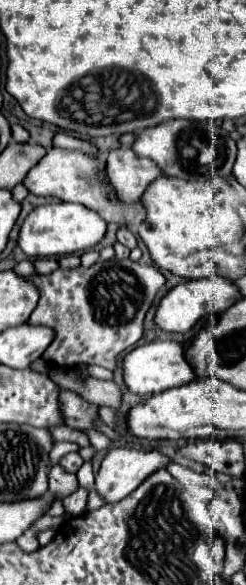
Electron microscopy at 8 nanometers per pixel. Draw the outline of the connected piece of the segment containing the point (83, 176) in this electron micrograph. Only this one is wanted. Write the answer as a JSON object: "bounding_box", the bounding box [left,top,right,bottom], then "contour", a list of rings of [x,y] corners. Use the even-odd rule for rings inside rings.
{"bounding_box":[23,148,145,226],"contour":[[[51,148],[47,154],[31,168],[31,174],[25,176],[23,184],[31,194],[37,196],[57,196],[65,202],[79,202],[85,208],[95,210],[97,214],[105,216],[105,222],[127,222],[129,226],[139,226],[145,220],[145,210],[141,204],[127,206],[127,204],[113,204],[107,200],[107,188],[99,182],[97,170],[103,164],[101,158],[89,156],[77,150],[63,150],[63,148]]]}

